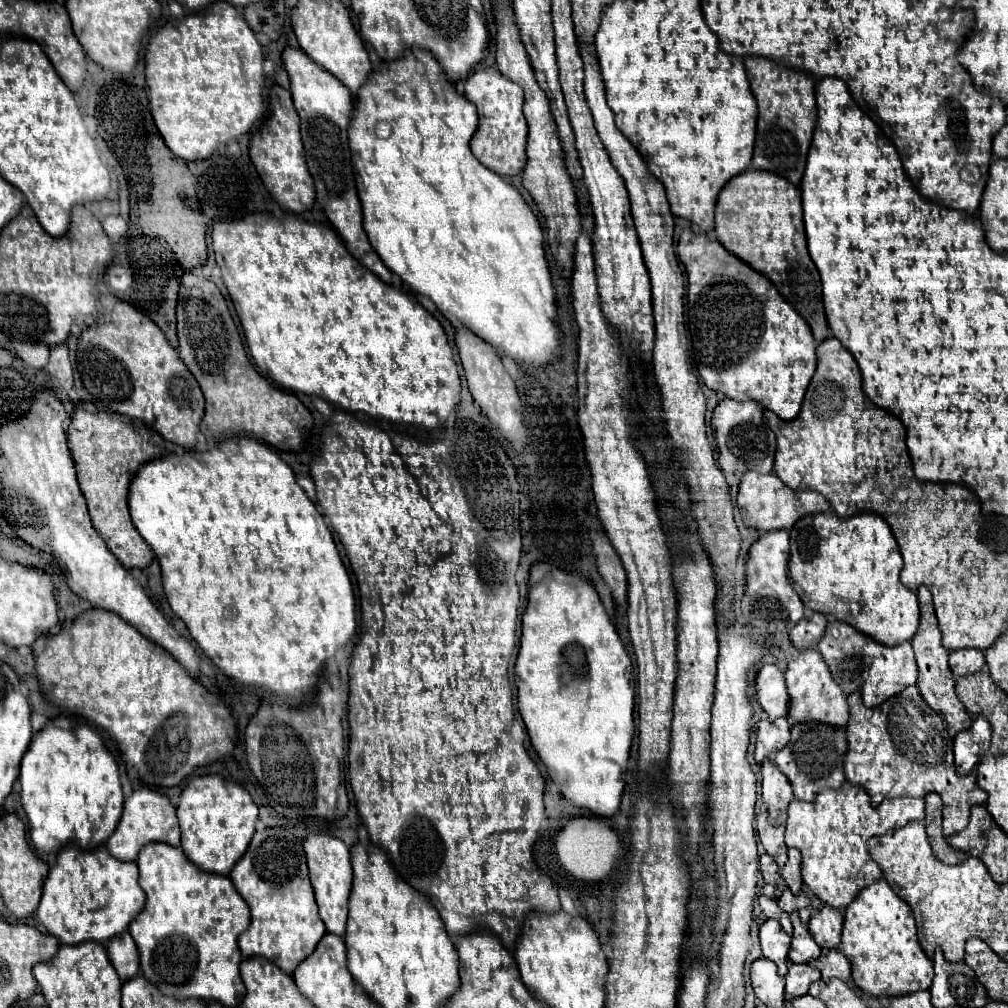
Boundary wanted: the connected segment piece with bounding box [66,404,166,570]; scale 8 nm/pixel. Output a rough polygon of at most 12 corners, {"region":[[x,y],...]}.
{"region":[[76,406],[66,434],[94,528],[124,568],[154,552],[128,490],[166,456],[144,424]]}

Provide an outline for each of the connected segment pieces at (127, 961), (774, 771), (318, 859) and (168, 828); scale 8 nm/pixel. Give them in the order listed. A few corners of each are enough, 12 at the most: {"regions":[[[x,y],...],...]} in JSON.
{"regions":[[[128,932],[112,938],[106,952],[122,982],[140,972]],[[764,762],[762,800],[774,822],[784,824],[794,796],[790,780]],[[328,834],[304,840],[326,932],[344,938],[350,848]],[[142,788],[124,802],[106,848],[136,862],[150,842],[180,848],[170,800]]]}

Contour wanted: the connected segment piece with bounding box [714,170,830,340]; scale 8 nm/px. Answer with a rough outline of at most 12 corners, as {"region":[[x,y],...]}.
{"region":[[766,170],[718,196],[714,236],[828,338],[800,190]]}

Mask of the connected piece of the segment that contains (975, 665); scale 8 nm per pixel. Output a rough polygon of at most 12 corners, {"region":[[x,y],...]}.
{"region":[[978,648],[950,652],[956,676],[976,674],[984,668],[984,652]]}

